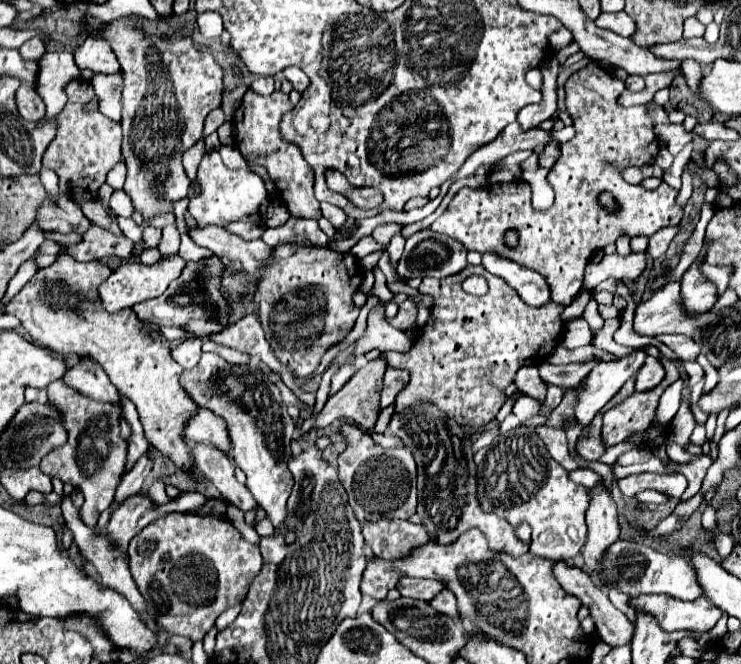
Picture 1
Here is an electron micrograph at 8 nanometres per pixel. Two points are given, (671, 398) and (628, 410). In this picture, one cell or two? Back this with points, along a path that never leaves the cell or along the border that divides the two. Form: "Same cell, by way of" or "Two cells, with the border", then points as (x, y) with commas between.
Two cells, with the border (670, 423), (665, 425), (657, 421), (657, 409), (661, 395), (666, 391), (666, 388), (681, 378)

